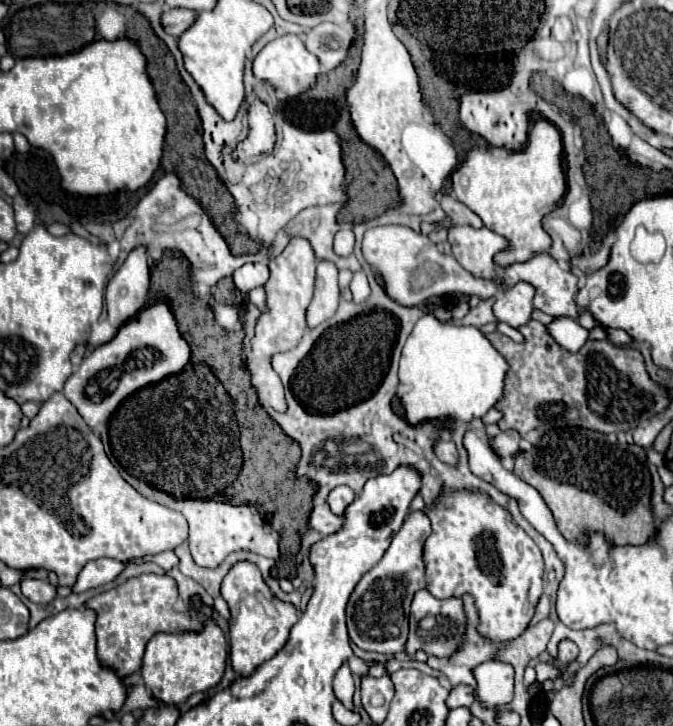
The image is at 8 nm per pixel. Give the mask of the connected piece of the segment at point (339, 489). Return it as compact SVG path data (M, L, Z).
M336 486L330 494L328 494L328 506L334 514L344 514L344 510L348 508L348 504L354 500L354 492L348 486Z

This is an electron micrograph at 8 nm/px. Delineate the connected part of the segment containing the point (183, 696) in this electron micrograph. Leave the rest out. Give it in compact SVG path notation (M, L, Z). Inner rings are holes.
M194 598L194 606L198 614L204 618L204 630L188 632L188 634L156 634L144 652L142 662L142 678L146 686L152 690L152 696L160 702L180 706L184 704L192 694L204 692L214 688L226 670L226 638L224 632L208 618L210 608L206 608L198 598Z

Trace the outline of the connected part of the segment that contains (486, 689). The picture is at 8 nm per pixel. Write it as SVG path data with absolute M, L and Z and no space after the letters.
M482 662L472 670L476 678L476 694L482 704L498 708L512 700L514 668L504 662Z

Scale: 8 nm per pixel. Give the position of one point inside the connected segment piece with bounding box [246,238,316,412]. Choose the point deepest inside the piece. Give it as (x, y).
(289, 289)

